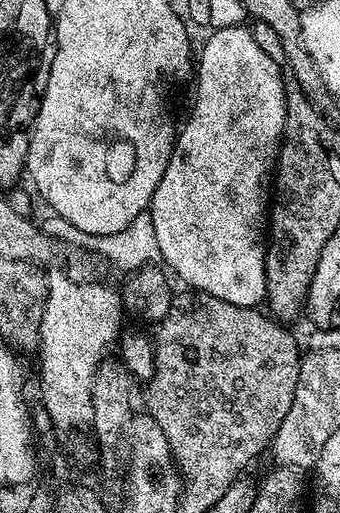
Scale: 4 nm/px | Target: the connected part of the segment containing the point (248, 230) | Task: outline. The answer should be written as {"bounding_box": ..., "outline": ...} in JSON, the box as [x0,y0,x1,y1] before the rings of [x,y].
{"bounding_box":[149,24,287,309],"outline":[[[244,24],[235,26],[223,27],[222,29],[213,29],[210,32],[210,37],[206,39],[205,46],[199,49],[199,56],[195,61],[195,81],[197,77],[197,98],[193,101],[193,110],[189,113],[189,118],[185,121],[185,126],[180,126],[179,132],[176,134],[173,150],[171,151],[171,159],[167,163],[167,171],[163,171],[163,179],[159,179],[159,187],[155,187],[155,195],[152,201],[149,202],[149,213],[155,225],[155,239],[158,243],[158,251],[160,253],[160,260],[164,262],[170,270],[171,268],[177,272],[177,277],[181,281],[186,281],[190,290],[206,293],[215,299],[223,299],[223,303],[235,303],[235,307],[247,307],[248,309],[258,308],[266,300],[267,294],[265,292],[265,250],[267,248],[267,218],[271,212],[271,186],[275,181],[275,170],[277,167],[277,155],[281,151],[281,139],[285,135],[285,120],[287,119],[287,99],[285,98],[285,82],[286,78],[281,77],[282,66],[279,64],[278,58],[267,55],[267,51],[263,51],[263,47],[259,47],[259,43],[255,43],[253,38],[252,28],[246,27]]]}

